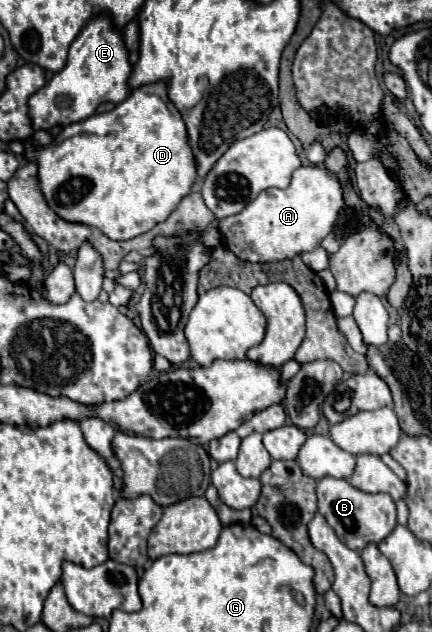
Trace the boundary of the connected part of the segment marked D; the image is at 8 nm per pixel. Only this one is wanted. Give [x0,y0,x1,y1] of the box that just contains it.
[25,80,197,240]

